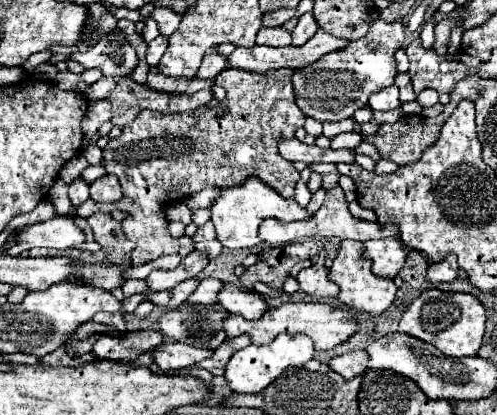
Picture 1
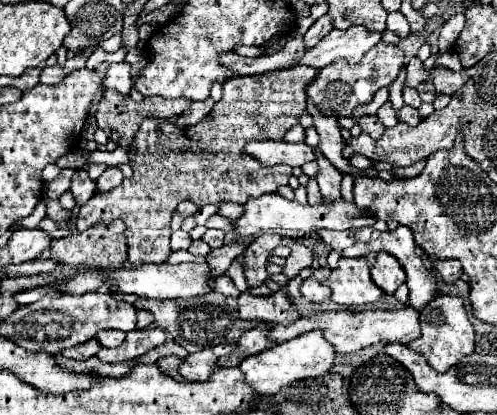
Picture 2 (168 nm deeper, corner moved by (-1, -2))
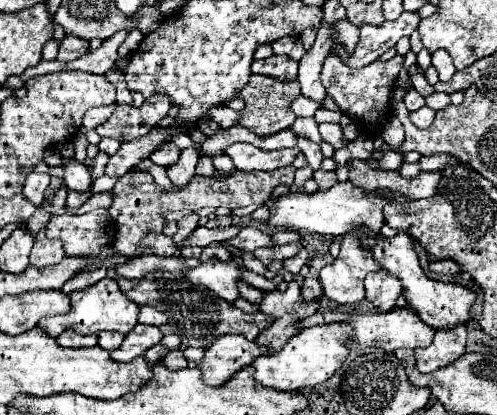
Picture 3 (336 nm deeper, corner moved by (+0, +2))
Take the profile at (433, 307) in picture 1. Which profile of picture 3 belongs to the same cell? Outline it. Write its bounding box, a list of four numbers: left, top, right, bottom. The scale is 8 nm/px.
[415,325,467,373]

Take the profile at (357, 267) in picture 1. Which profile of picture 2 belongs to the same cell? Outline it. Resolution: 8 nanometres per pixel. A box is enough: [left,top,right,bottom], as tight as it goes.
[324,253,386,305]

